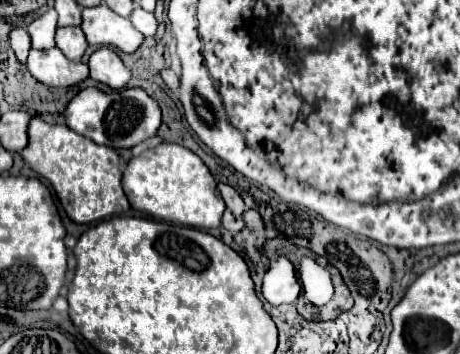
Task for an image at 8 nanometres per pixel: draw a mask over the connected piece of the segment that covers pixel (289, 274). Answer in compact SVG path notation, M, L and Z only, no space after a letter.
M279 257L275 265L269 267L269 271L263 277L263 297L271 305L283 305L283 303L295 303L301 287L295 275L295 267L285 257Z

